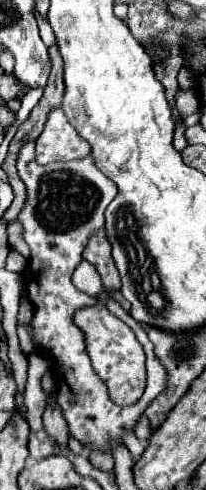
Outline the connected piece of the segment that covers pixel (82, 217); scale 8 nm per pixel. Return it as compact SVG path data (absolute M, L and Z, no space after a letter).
M26 143L20 149L16 169L28 191L26 205L22 207L18 219L24 227L24 239L32 251L32 257L22 275L24 275L24 285L28 289L28 299L34 305L36 339L38 345L44 349L46 357L50 357L52 353L54 361L58 363L54 365L54 373L58 381L58 403L64 411L70 433L80 443L90 443L90 447L100 447L110 451L108 439L110 437L122 439L122 431L134 429L136 421L142 417L148 403L164 389L166 383L166 371L162 363L156 359L154 347L146 331L140 327L138 321L132 319L130 313L126 313L118 303L112 301L110 313L122 319L136 333L136 339L144 347L146 375L148 375L144 395L130 407L118 407L116 403L112 403L104 381L96 375L96 371L90 365L84 333L74 325L74 313L80 307L96 305L96 297L90 297L74 287L72 271L82 261L82 251L90 235L104 225L104 212L116 197L116 185L102 171L96 169L92 157L80 161L68 161L68 163L52 163L52 165L36 163L34 143Z

